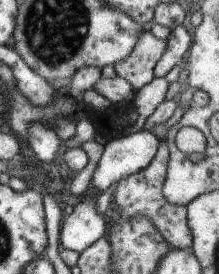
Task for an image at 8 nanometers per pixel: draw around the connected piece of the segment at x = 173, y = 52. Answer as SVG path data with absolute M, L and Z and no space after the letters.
M184 25L174 28L168 36L167 50L153 68L155 77L165 77L173 66L179 65L183 56L187 54L187 50L191 48L191 44L193 44L193 38L191 38L191 34L187 32Z

